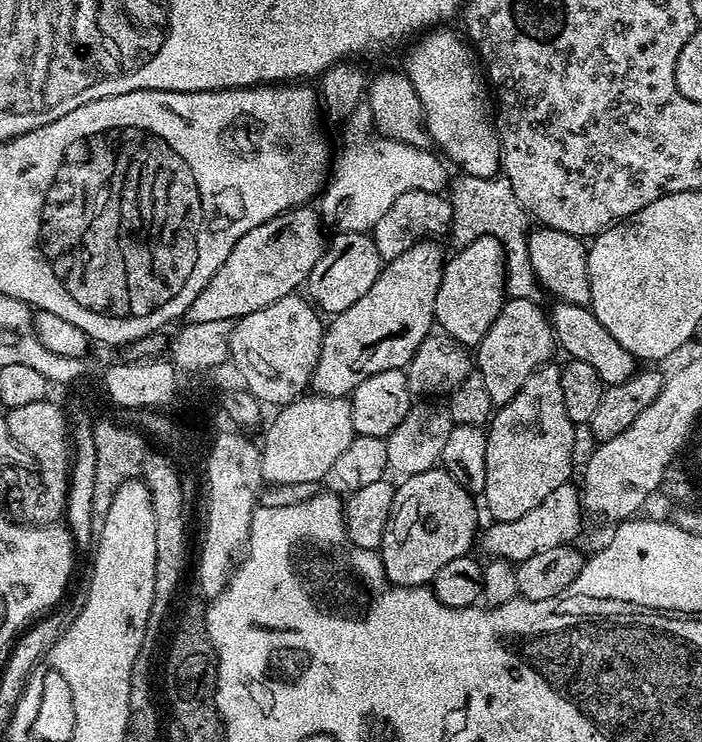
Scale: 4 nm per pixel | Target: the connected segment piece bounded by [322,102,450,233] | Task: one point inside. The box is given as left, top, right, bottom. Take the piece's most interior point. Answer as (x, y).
(372, 171)

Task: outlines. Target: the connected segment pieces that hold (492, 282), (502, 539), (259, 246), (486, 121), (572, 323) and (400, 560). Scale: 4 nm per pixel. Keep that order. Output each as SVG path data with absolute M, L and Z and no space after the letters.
M483 236L470 242L447 261L438 286L435 323L442 327L443 335L452 337L460 345L475 346L482 342L486 330L498 318L504 305L504 251L494 238Z
M569 482L558 486L534 510L522 514L522 518L514 518L514 522L497 520L489 523L489 528L482 532L482 544L492 558L509 562L519 562L530 558L530 554L538 554L538 550L550 550L550 546L572 544L580 532L580 512L582 513L582 496L577 485Z
M312 206L291 208L248 231L185 312L191 324L232 322L293 295L307 281L326 247L320 216Z
M448 26L425 31L411 45L402 68L422 100L426 132L437 144L439 155L449 165L457 164L463 175L490 178L501 171L494 100L477 53L460 36L455 36Z
M553 303L550 308L550 319L552 321L552 333L556 335L556 343L559 351L565 352L565 357L587 362L596 371L598 378L605 386L609 384L621 384L626 382L638 370L636 357L626 350L626 346L621 346L606 326L598 322L598 318L592 312L591 307L583 304L562 304Z
M437 466L426 470L422 474L403 477L396 488L396 497L392 503L392 513L388 519L386 530L382 534L379 546L380 561L386 570L388 579L393 584L402 586L428 586L431 585L434 574L446 566L446 562L454 562L454 558L462 558L473 551L472 543L477 543L478 528L476 523L480 516L476 513L476 504L473 493L467 492L443 467Z

